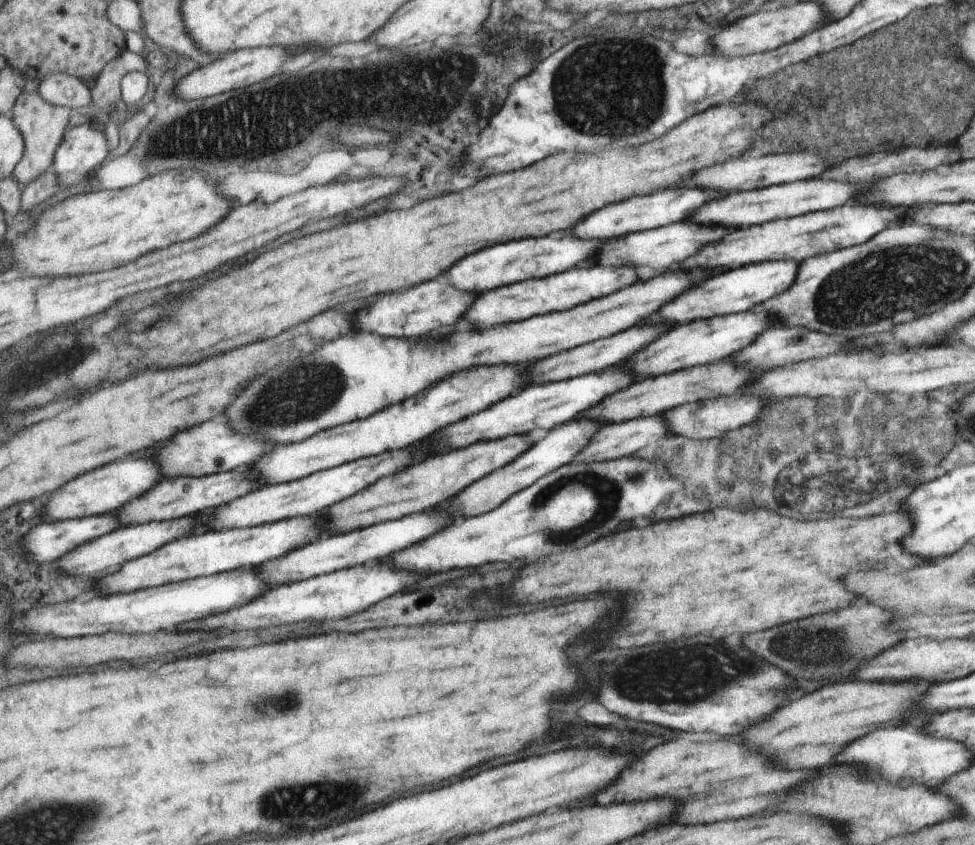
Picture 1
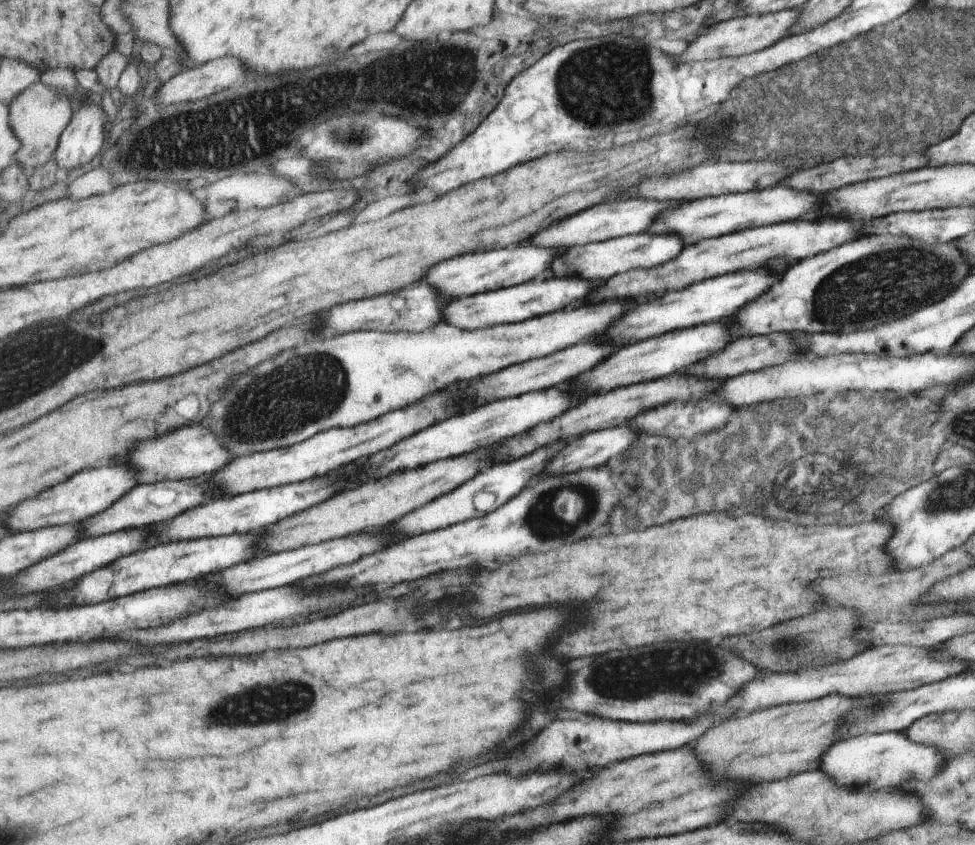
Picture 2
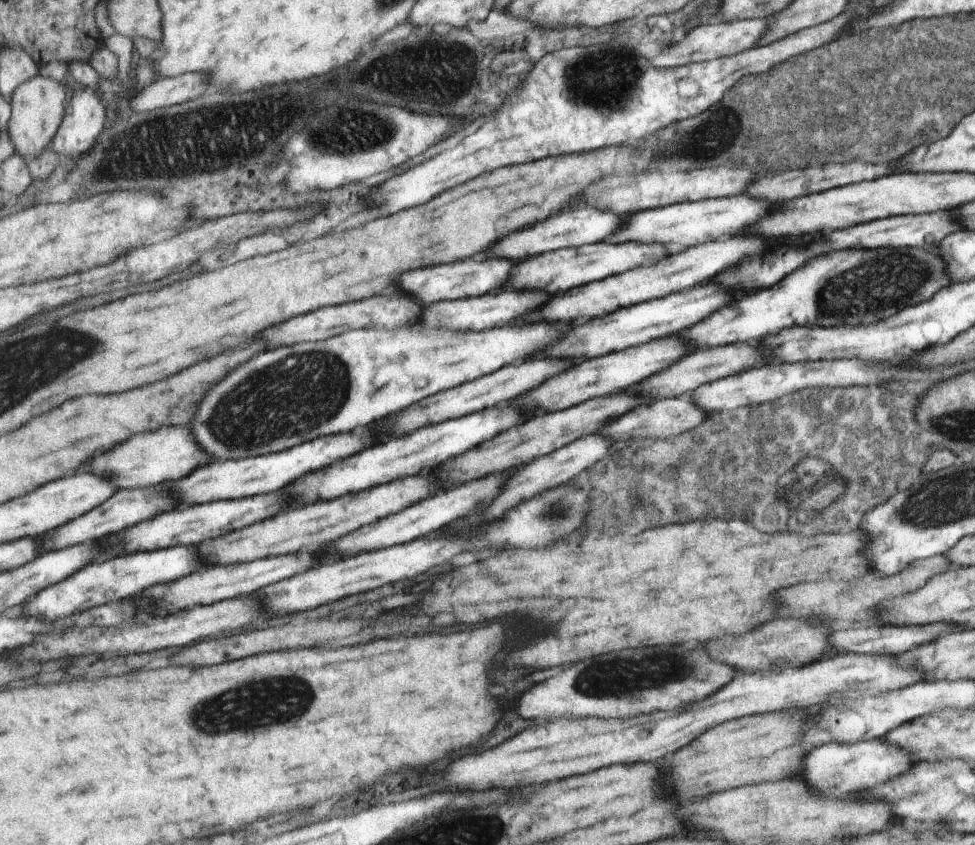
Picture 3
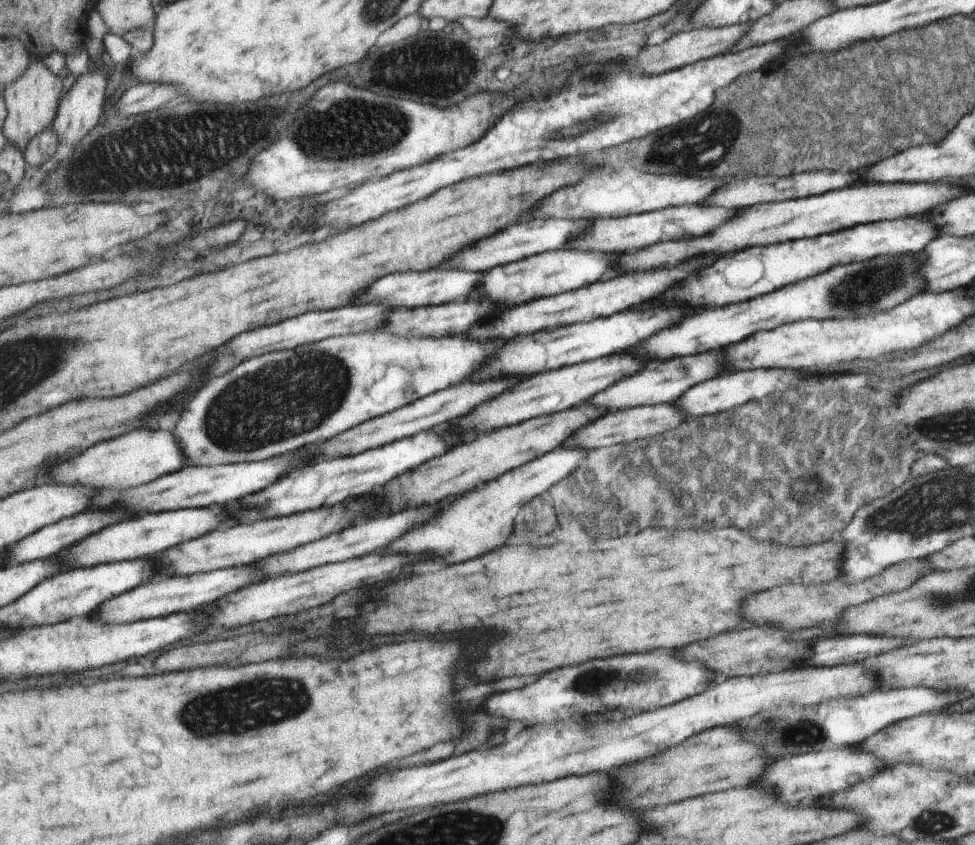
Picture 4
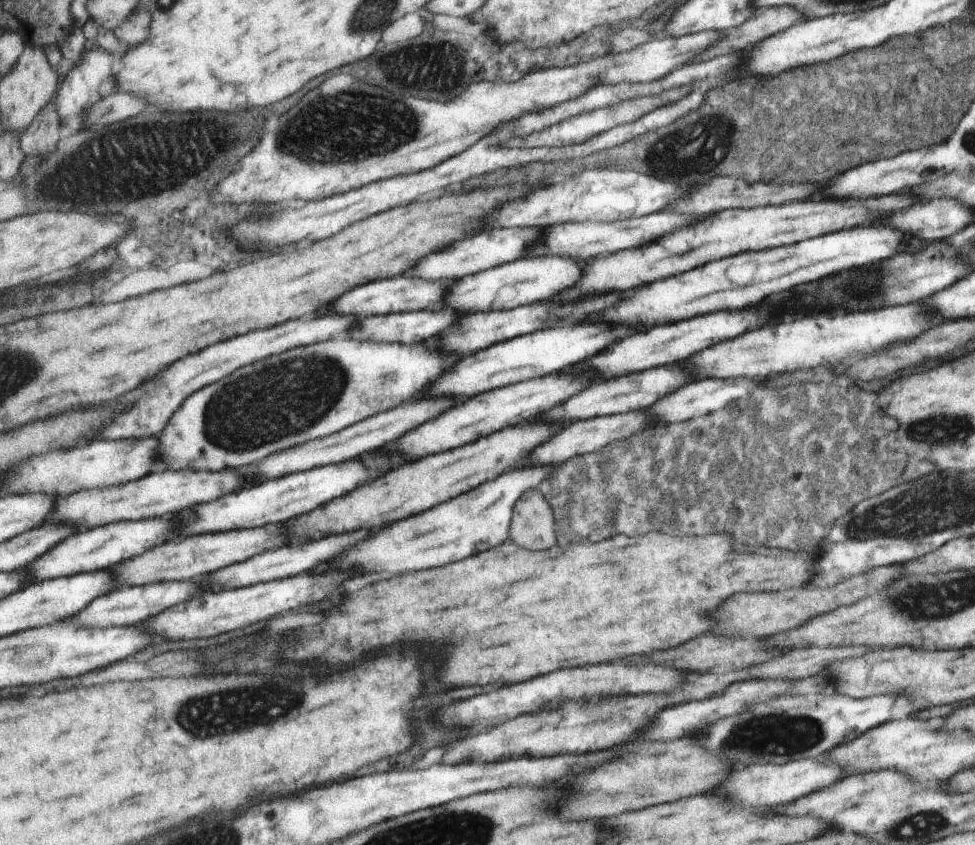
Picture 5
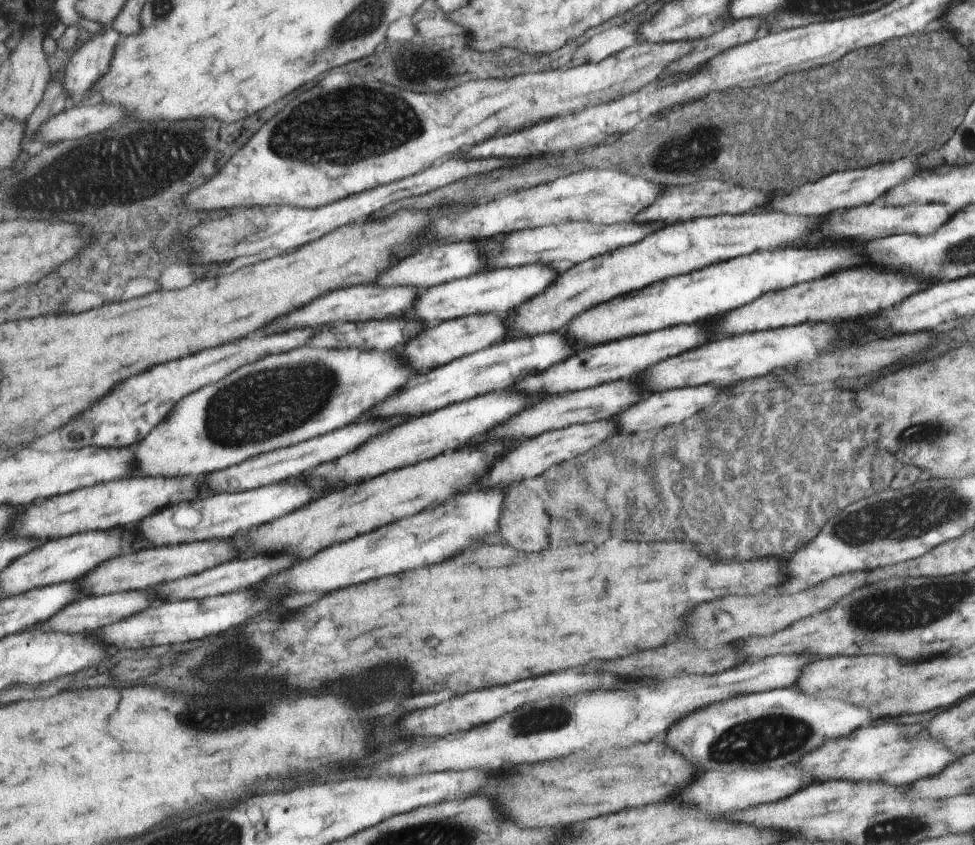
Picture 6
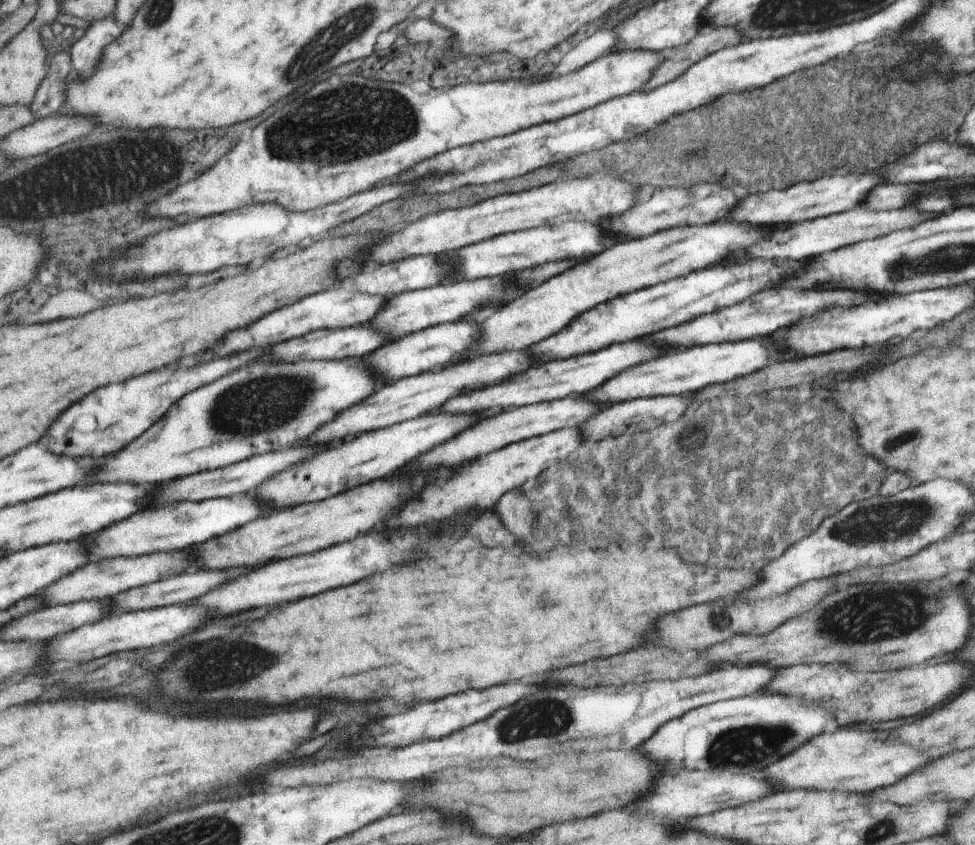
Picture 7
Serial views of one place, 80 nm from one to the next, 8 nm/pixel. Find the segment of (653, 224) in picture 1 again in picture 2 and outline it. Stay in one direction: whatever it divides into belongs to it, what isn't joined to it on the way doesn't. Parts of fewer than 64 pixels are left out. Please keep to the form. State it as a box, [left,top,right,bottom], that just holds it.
[529,199,685,248]

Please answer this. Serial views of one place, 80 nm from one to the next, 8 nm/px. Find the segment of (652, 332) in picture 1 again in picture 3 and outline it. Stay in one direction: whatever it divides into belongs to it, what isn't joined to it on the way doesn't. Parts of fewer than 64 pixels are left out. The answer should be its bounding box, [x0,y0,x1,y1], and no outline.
[372,360,571,436]

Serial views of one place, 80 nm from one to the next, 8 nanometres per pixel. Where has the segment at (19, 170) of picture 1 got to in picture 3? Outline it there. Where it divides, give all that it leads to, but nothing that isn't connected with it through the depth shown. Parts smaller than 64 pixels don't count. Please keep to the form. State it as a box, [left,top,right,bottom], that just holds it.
[9,76,67,161]

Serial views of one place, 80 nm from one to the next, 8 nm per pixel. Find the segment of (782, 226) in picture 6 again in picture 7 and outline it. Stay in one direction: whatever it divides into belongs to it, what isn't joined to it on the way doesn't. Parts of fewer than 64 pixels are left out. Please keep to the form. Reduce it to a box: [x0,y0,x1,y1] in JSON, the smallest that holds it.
[463,220,776,360]

